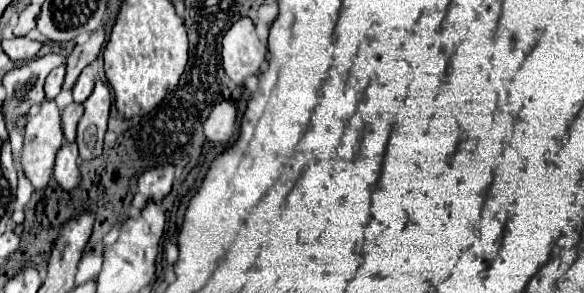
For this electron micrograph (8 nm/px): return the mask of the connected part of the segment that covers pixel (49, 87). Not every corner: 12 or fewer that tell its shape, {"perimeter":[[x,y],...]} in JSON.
{"perimeter":[[57,67],[45,79],[45,99],[59,95],[65,67]]}

